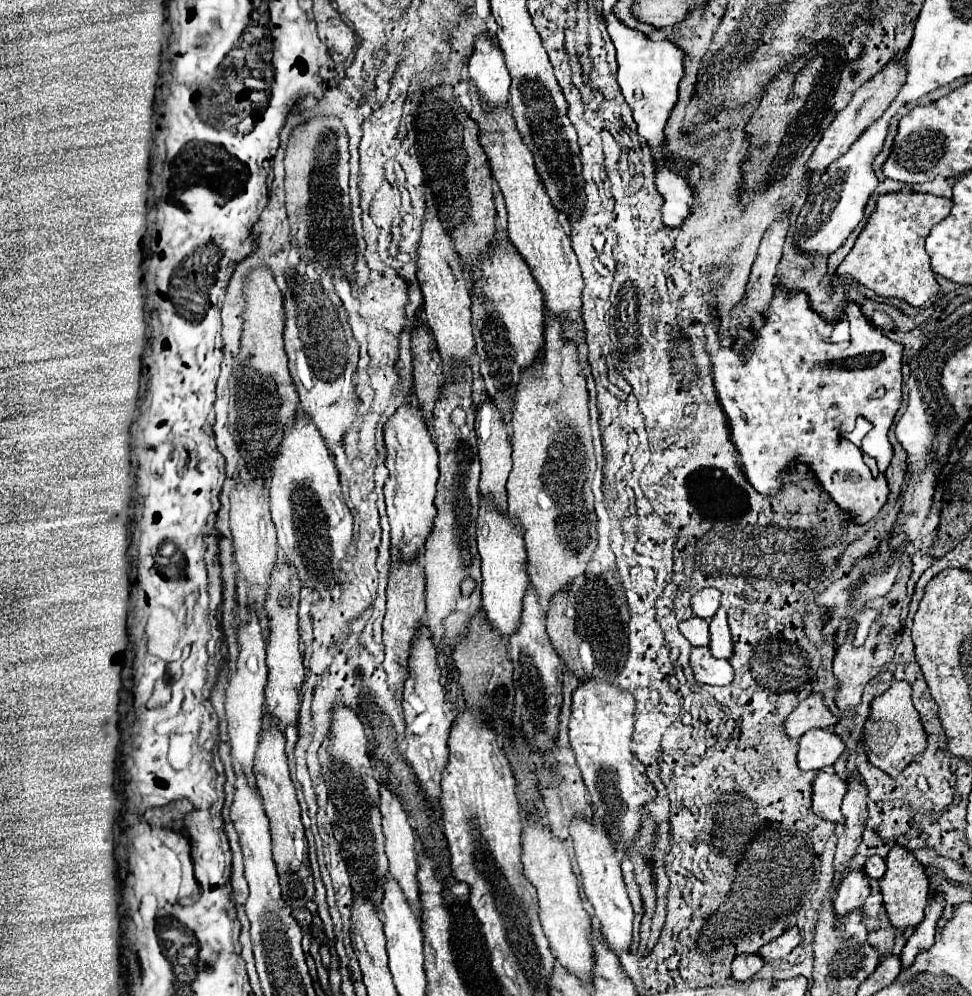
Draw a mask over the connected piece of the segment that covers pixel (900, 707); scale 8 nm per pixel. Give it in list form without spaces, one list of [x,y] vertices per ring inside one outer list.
[[[893,680],[889,690],[885,690],[871,702],[871,714],[863,726],[863,748],[869,762],[885,770],[893,778],[903,772],[903,768],[913,760],[915,754],[927,748],[925,730],[911,700],[911,686],[907,686],[905,680]]]

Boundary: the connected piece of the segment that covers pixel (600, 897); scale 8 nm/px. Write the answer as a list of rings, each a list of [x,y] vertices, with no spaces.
[[[575,818],[571,824],[571,838],[575,844],[575,854],[577,862],[581,868],[581,880],[583,880],[583,890],[593,906],[593,916],[601,926],[603,938],[607,946],[619,954],[619,952],[629,952],[633,944],[633,908],[627,898],[627,890],[623,884],[621,876],[621,854],[615,850],[611,838],[607,838],[605,830],[599,830],[593,822]]]

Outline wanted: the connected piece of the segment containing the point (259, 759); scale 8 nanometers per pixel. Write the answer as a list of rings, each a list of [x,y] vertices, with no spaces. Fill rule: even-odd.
[[[265,716],[265,724],[267,724],[267,728],[263,730],[263,742],[259,744],[259,750],[255,754],[255,782],[257,782],[257,788],[259,788],[261,798],[263,798],[265,814],[271,822],[273,860],[277,864],[277,874],[279,874],[283,898],[285,898],[285,902],[289,902],[289,896],[307,896],[307,890],[309,890],[307,886],[311,886],[309,880],[313,880],[313,874],[311,874],[311,864],[309,864],[309,846],[307,846],[307,838],[305,838],[305,828],[303,828],[303,822],[301,822],[301,806],[297,802],[295,786],[289,778],[285,742],[283,742],[283,738],[279,738],[279,734],[275,734],[275,730],[271,730],[271,722],[267,722],[267,716]]]

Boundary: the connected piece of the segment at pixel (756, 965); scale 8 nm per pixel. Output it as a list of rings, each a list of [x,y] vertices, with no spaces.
[[[739,954],[733,960],[733,978],[735,980],[749,980],[763,968],[765,960],[759,954]]]

